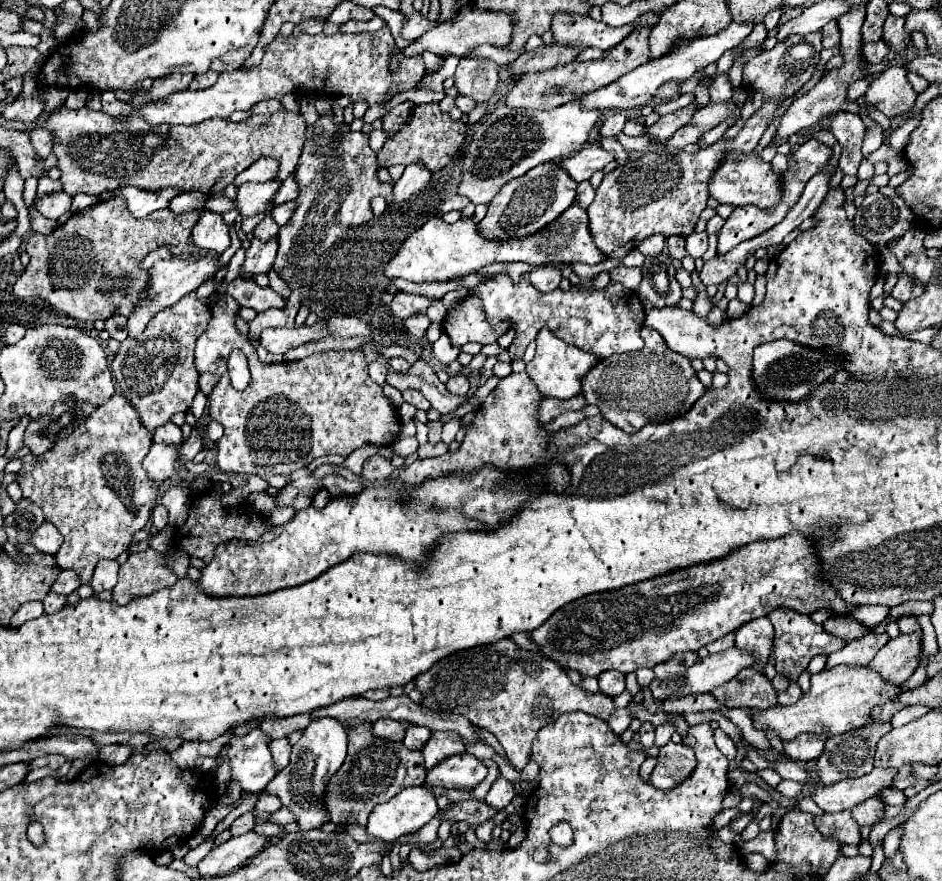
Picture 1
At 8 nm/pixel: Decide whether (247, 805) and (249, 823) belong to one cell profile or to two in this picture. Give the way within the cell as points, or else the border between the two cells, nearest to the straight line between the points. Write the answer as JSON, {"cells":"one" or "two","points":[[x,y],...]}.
{"cells":"two","points":[[229,829],[230,826],[233,824],[233,821],[235,821],[235,819],[238,819],[241,815],[244,815],[245,813],[252,812]]}

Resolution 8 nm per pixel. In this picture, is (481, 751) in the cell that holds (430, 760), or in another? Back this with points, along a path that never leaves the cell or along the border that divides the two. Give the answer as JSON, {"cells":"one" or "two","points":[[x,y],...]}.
{"cells":"two","points":[[463,741],[466,748],[465,752]]}

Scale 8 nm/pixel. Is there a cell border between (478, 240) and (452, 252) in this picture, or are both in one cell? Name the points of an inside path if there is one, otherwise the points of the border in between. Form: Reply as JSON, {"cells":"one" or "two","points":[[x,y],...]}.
{"cells":"one","points":[[464,245]]}

